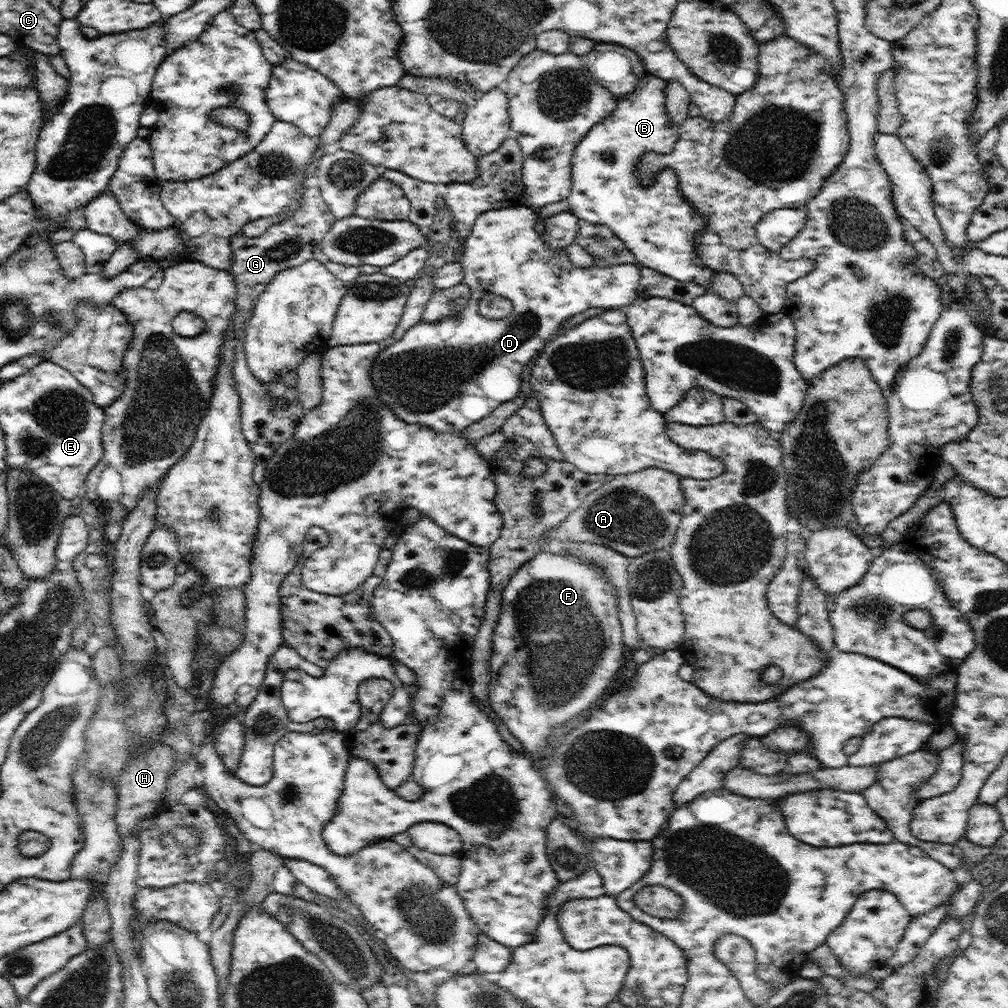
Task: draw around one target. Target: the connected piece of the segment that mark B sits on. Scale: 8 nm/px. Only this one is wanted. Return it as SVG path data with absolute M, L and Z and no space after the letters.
M646 74L636 86L634 95L617 99L616 111L603 122L596 124L587 136L582 138L574 150L572 160L572 190L567 198L569 210L579 219L603 224L616 234L626 247L632 251L638 262L669 277L684 282L694 282L710 291L710 281L716 275L714 270L702 264L696 252L695 234L705 230L706 218L702 218L696 208L680 192L679 182L672 168L664 168L656 175L650 186L638 184L634 175L634 164L640 154L654 151L658 154L671 154L679 136L679 128L672 125L667 118L665 108L665 92L668 81Z

